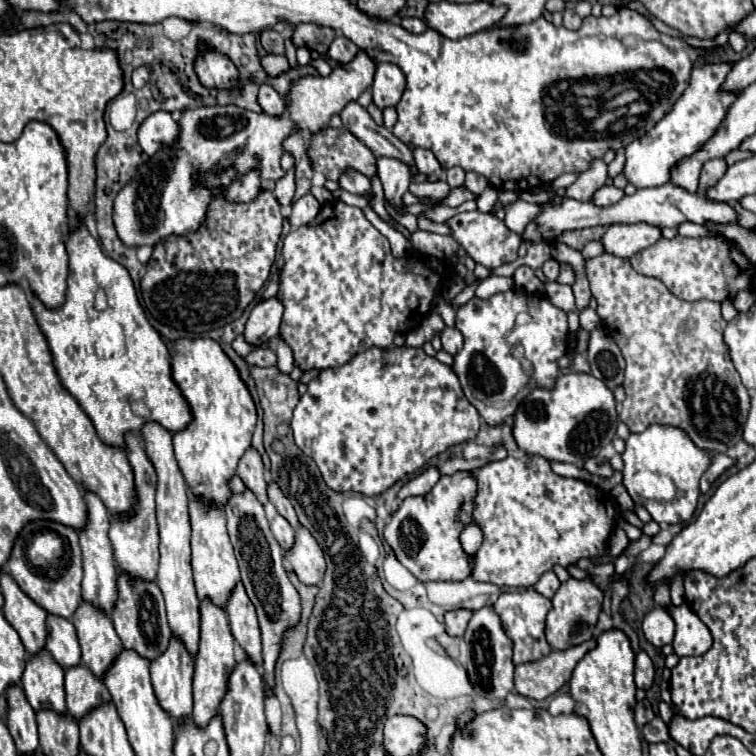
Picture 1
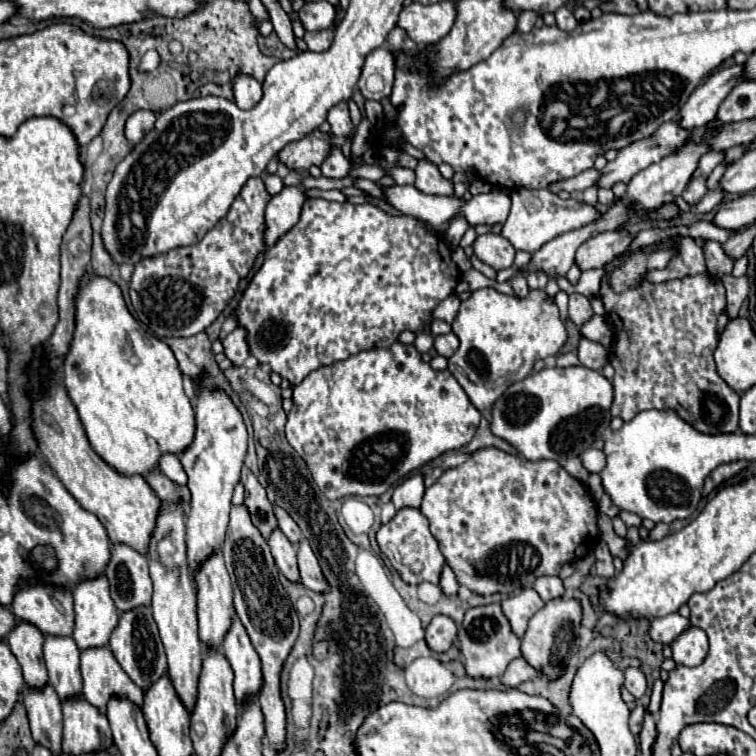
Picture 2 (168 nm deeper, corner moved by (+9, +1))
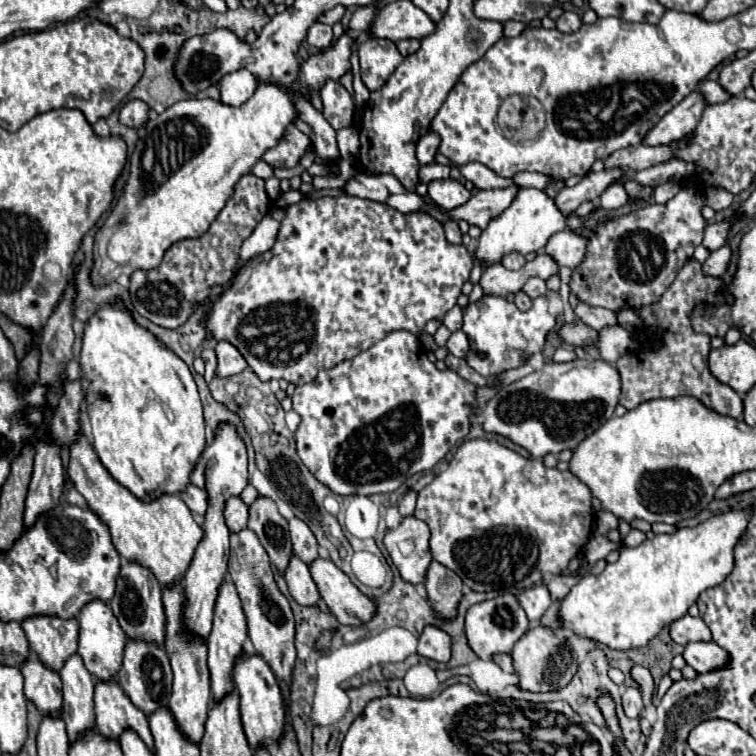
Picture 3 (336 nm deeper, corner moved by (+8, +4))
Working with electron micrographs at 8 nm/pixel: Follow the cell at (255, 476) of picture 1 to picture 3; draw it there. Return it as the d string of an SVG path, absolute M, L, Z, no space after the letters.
M259 497L253 505L249 505L249 529L255 531L271 563L283 575L289 559L293 557L293 547L289 539L289 523L277 511L273 499Z

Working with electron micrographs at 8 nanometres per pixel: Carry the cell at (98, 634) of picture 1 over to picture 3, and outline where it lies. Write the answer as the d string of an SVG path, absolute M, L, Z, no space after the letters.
M117 681L111 683L97 683L95 687L95 715L97 715L97 731L101 737L119 741L125 729L135 731L149 751L155 753L153 735L149 731L149 721L143 711L139 711Z

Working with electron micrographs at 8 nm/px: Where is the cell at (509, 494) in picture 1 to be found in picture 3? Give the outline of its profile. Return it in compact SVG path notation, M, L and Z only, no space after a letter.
M473 439L457 447L449 467L417 493L415 517L431 529L433 559L455 571L473 591L515 593L541 583L547 573L561 573L583 549L593 531L591 491L569 471L549 469L541 459L525 459L497 441Z

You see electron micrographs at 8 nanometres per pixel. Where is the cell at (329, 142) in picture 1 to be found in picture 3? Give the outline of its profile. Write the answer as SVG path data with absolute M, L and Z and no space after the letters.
M293 123L287 125L279 143L263 153L263 161L271 167L295 167L299 159L305 155L307 147L311 145L309 137L301 133Z

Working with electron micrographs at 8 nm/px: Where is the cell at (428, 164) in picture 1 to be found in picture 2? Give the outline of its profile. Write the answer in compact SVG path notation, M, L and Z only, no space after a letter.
M418 160L416 166L416 188L424 194L440 194L450 196L452 194L452 182L444 180L438 172L438 166L428 160Z

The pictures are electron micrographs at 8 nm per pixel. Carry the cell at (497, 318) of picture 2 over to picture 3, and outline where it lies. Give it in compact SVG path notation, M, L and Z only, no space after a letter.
M485 295L465 311L463 333L469 337L471 345L467 363L481 375L499 375L521 367L527 357L543 351L547 333L553 327L555 317L547 311L547 297L537 297L533 299L533 307L529 311L519 311L517 305L509 303L507 299Z

